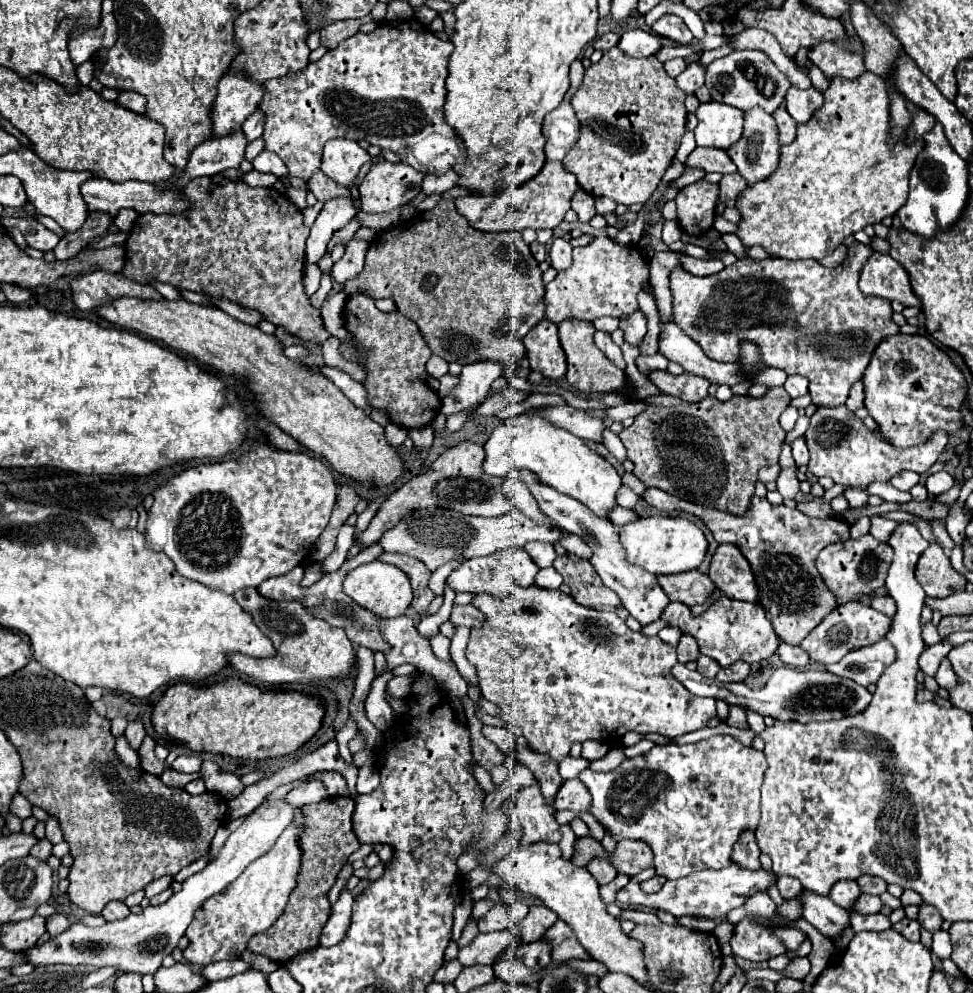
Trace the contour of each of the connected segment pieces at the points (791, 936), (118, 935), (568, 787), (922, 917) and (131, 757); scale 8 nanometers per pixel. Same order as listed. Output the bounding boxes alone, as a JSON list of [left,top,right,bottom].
[[779,928,807,952],[21,798,295,974],[553,780,605,840],[919,904,943,932],[115,734,139,768]]

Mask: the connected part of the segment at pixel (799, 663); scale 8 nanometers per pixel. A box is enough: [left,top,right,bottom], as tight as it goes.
[777,642,811,668]

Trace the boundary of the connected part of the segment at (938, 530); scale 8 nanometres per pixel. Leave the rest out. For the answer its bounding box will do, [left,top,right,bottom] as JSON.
[931,520,955,550]

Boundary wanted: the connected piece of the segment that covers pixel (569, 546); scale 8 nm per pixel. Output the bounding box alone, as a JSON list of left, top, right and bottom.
[561,534,591,560]

